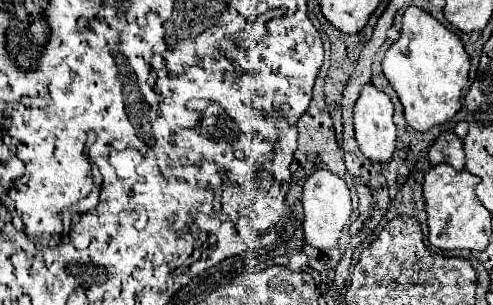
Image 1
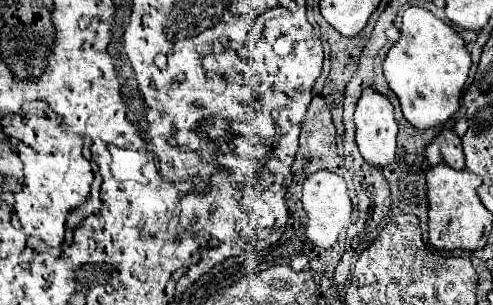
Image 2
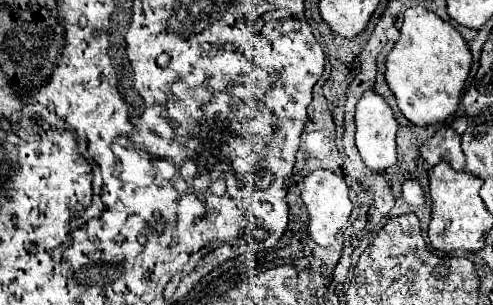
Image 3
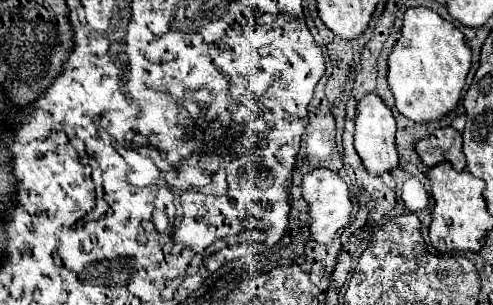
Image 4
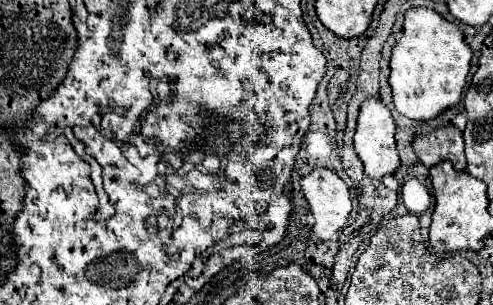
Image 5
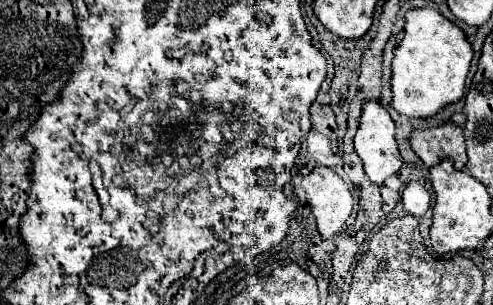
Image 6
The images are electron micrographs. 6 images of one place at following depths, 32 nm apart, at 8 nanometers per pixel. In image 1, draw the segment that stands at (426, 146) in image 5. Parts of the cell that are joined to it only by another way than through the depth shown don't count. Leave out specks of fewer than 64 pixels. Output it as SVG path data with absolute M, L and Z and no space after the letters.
M444 132L430 148L430 162L432 164L450 164L456 170L464 170L464 148L462 140L454 132Z

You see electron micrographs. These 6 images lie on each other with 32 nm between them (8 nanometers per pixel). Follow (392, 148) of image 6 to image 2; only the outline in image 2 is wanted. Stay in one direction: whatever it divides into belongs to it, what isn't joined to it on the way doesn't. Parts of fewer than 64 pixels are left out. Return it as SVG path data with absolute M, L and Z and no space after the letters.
M364 88L364 94L360 96L358 104L356 104L356 112L354 112L354 124L356 124L356 144L360 148L360 154L364 156L364 160L372 166L388 166L394 162L394 154L396 154L396 134L398 134L398 126L394 122L394 108L390 104L390 100L380 94L374 88Z

